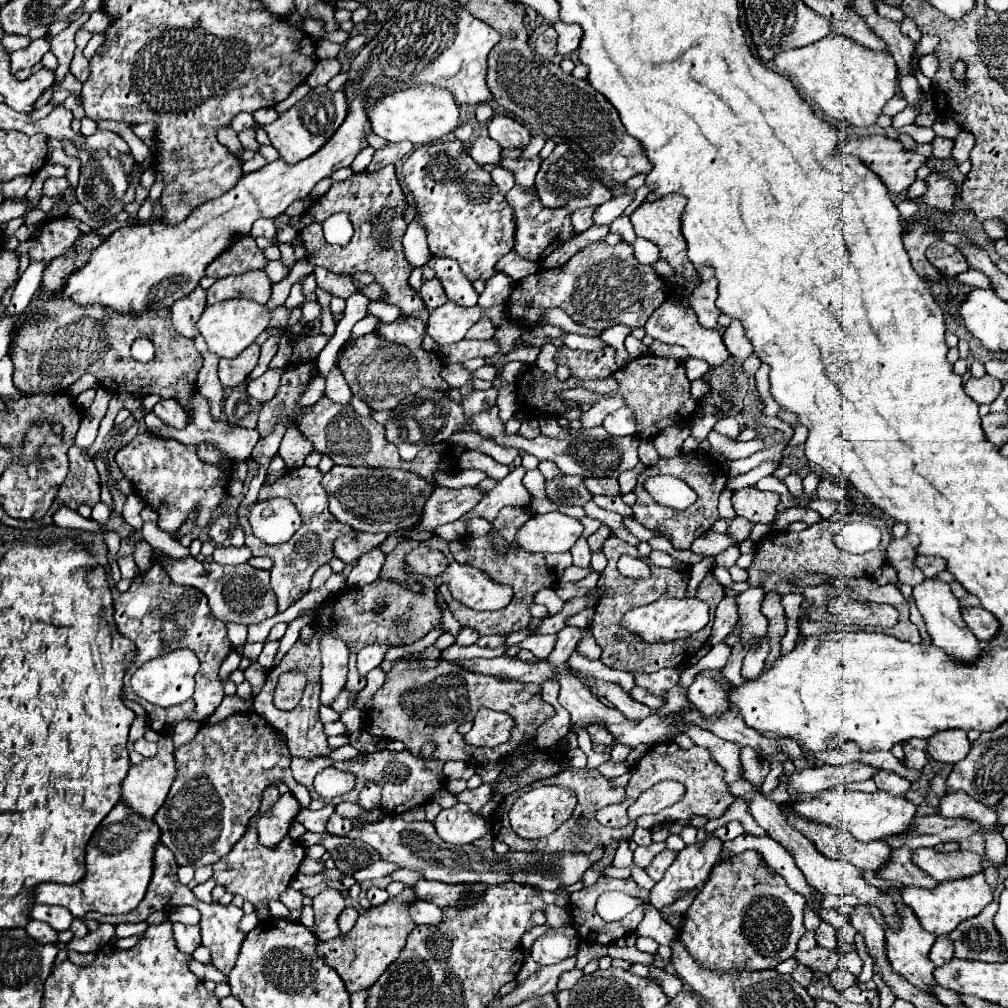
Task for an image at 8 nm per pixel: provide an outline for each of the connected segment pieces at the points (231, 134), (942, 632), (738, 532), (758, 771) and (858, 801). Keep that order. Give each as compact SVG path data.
M220 128L220 130L218 130L218 140L220 140L220 144L224 144L224 146L226 146L232 154L236 154L236 156L244 150L244 146L240 144L236 132L230 130L230 128Z
M926 578L920 586L914 588L912 594L916 598L916 608L924 616L924 622L926 622L928 634L932 636L934 646L944 650L956 662L978 662L978 658L982 654L980 642L976 640L976 636L972 636L970 628L966 628L966 622L962 620L962 614L960 614L960 604L954 598L950 586L946 582L940 582L940 580Z
M736 516L729 520L728 523L728 533L732 540L738 545L740 542L749 538L751 528L753 523L746 518L741 516Z
M741 747L740 760L744 768L744 777L760 790L770 771L769 762L761 758L753 748Z
M830 788L826 792L816 794L808 802L804 802L804 800L796 802L794 812L798 816L808 818L808 820L846 830L860 842L870 842L870 840L882 840L882 838L888 838L892 834L904 832L914 818L916 806L910 804L904 796L892 796L892 794L882 792L882 790L868 794L868 792L858 792L858 790L834 790L834 788Z

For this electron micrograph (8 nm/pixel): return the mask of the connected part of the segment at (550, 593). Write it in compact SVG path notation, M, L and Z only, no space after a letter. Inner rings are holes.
M552 588L540 590L534 595L533 600L538 604L544 604L551 613L550 616L557 614L564 604Z

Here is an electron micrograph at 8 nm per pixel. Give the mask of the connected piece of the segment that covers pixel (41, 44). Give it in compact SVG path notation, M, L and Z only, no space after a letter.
M44 36L44 38L38 38L38 40L32 40L26 48L22 50L16 50L10 54L10 60L12 60L12 74L20 68L32 68L34 64L40 62L40 58L50 50L50 38Z

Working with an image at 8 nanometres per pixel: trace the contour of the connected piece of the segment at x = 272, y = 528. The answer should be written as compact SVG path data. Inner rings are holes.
M266 500L252 506L250 524L262 542L284 544L300 528L300 516L288 500Z

